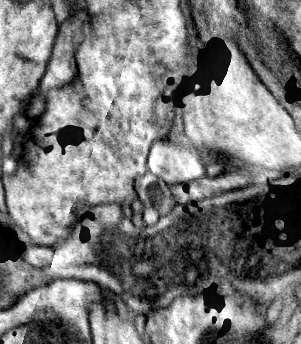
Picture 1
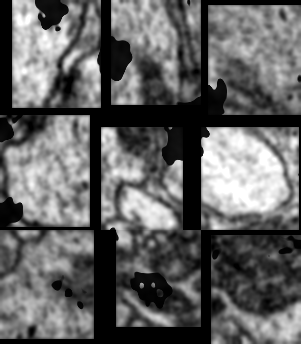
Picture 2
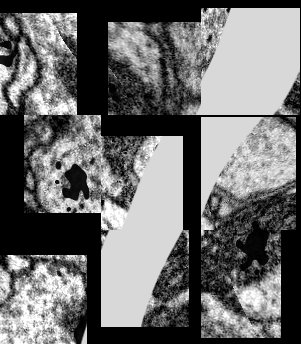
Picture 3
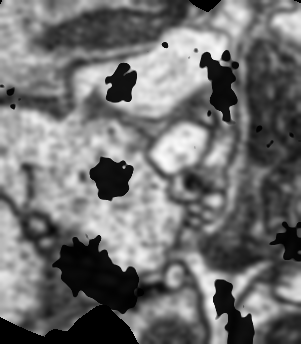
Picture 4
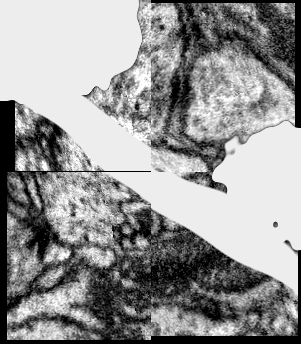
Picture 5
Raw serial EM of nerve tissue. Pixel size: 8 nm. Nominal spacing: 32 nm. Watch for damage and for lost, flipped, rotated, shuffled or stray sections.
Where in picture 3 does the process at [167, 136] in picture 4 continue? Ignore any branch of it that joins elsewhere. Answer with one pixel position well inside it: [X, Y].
[110, 217]

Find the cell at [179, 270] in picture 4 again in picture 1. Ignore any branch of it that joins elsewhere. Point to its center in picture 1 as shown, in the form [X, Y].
[41, 258]

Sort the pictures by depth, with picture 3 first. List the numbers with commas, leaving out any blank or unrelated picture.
3, 2, 5, 1, 4

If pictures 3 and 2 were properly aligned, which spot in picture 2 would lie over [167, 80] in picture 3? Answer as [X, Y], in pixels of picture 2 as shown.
[186, 68]

